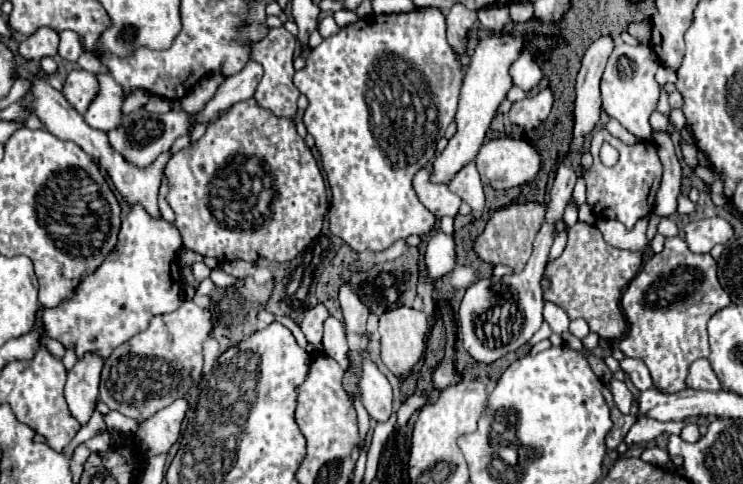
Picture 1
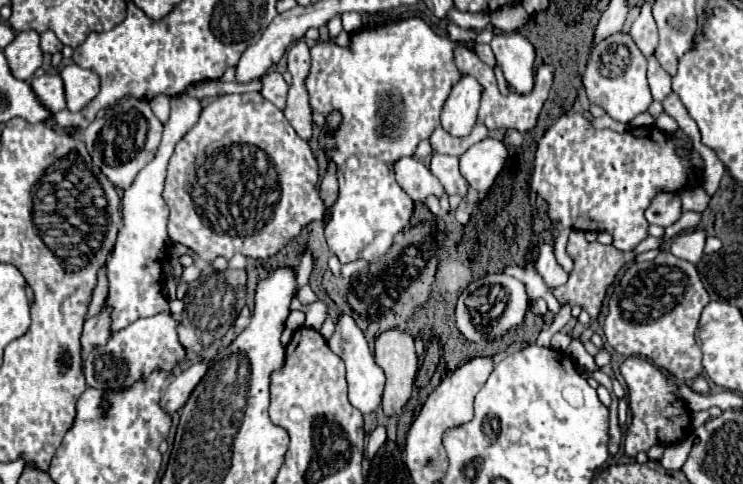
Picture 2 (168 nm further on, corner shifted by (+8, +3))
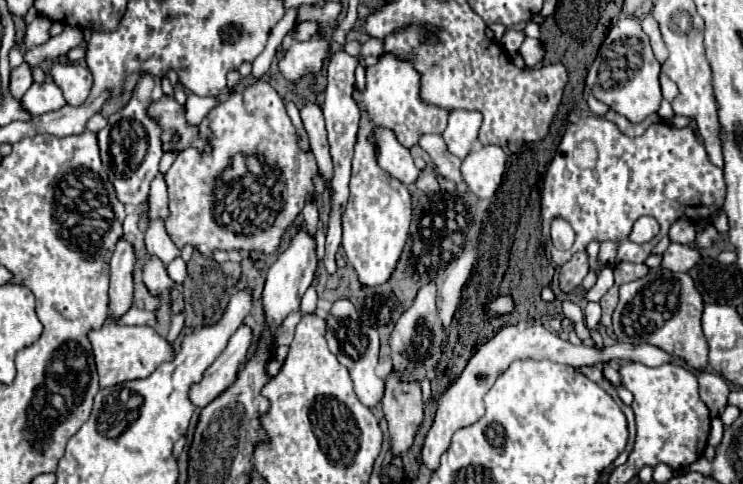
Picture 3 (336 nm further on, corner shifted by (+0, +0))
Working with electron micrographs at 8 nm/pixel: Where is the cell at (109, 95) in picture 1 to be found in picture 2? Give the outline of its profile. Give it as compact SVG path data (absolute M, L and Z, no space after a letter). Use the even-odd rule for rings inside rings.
M68 64L60 70L60 78L64 82L64 96L66 96L66 108L70 112L78 112L96 96L100 90L100 78L86 68L80 68L78 64Z

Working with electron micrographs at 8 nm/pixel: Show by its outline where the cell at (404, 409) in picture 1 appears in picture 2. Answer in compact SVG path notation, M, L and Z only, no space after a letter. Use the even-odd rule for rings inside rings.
M378 426L372 434L369 435L368 443L366 446L366 457L372 460L378 450L386 442L386 430L382 426Z

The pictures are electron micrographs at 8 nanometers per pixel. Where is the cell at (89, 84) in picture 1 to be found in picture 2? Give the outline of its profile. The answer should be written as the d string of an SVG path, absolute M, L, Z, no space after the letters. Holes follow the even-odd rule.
M44 74L40 78L32 78L30 88L44 108L48 108L52 112L60 112L66 108L64 86L62 86L62 80L58 74Z

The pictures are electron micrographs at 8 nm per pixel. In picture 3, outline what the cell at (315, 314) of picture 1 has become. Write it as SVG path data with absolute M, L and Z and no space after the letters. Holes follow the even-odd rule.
M306 203L304 211L302 211L302 217L304 217L304 225L306 225L308 235L316 237L316 225L318 225L318 211L316 211L316 205L314 205L314 203Z

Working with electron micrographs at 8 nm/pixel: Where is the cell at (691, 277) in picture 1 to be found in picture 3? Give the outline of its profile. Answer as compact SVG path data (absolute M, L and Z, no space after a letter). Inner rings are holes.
M650 269L646 277L620 287L620 303L614 311L614 333L624 343L648 343L702 371L708 365L708 343L702 333L704 301L688 273Z

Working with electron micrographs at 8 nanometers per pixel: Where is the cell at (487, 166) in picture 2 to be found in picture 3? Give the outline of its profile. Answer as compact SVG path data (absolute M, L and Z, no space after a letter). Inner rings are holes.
M482 145L462 161L462 177L478 197L494 197L506 171L506 153L498 145Z

